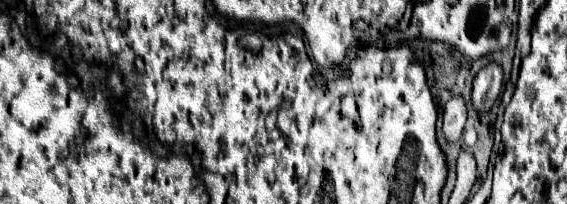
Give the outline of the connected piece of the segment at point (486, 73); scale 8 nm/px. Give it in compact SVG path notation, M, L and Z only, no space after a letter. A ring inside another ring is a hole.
M490 64L482 68L474 78L472 88L472 106L478 114L488 114L498 100L502 90L502 68L498 64Z

